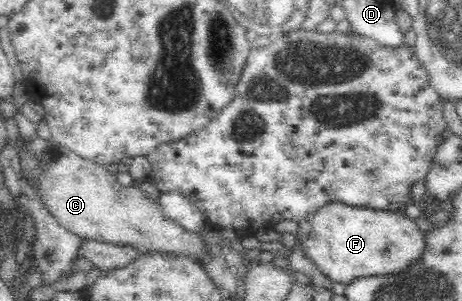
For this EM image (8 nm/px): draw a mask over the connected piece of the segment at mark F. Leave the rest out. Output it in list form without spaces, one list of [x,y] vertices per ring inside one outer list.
[[[329,203],[311,215],[307,221],[299,223],[298,235],[295,235],[299,247],[313,259],[323,273],[333,282],[349,285],[359,277],[379,277],[379,275],[399,275],[409,269],[413,263],[423,259],[425,253],[425,233],[419,230],[414,219],[402,211],[377,210],[342,203]]]

